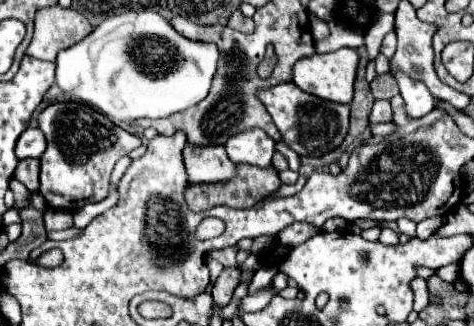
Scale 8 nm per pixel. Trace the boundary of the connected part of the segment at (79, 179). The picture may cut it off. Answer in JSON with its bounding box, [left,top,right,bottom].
[37,102,141,210]

